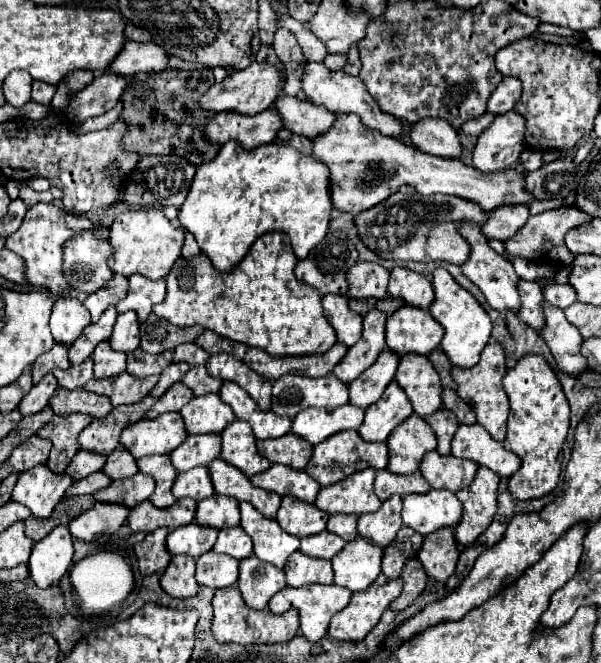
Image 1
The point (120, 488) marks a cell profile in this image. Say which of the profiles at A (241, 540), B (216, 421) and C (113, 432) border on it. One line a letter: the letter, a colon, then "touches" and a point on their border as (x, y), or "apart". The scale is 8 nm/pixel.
A: apart
B: apart
C: apart

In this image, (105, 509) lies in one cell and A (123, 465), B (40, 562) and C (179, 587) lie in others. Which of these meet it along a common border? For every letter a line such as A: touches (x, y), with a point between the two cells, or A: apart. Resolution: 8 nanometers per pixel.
A: apart
B: touches (71, 533)
C: apart

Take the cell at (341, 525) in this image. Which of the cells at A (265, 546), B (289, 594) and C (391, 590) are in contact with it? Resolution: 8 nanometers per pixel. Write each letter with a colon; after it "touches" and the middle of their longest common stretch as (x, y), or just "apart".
A: apart
B: apart
C: apart

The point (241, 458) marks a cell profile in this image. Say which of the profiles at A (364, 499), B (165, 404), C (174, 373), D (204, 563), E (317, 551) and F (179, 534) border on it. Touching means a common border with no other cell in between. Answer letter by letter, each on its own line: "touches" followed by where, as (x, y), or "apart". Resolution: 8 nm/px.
A: apart
B: apart
C: apart
D: apart
E: apart
F: apart

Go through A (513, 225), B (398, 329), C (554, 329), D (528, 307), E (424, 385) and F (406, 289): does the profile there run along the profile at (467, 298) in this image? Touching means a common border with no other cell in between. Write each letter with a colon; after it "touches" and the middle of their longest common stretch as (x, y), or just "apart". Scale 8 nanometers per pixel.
A: apart
B: touches (438, 323)
C: apart
D: apart
E: apart
F: touches (433, 292)

